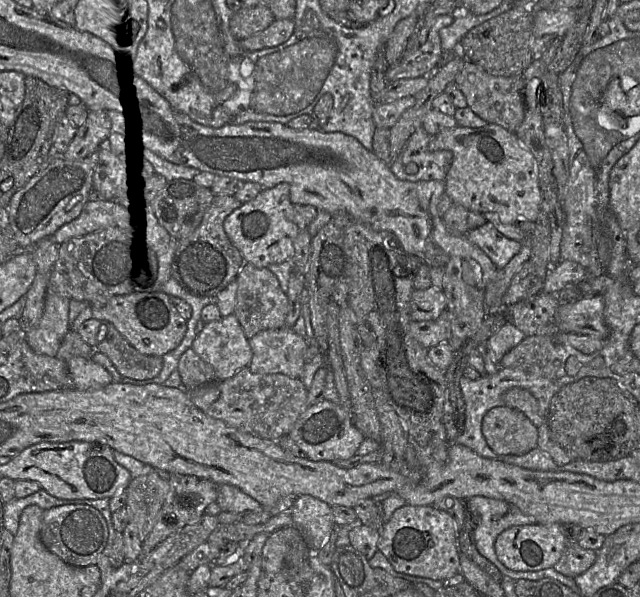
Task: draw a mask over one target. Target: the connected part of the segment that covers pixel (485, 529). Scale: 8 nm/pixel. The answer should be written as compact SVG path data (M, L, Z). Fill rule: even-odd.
M474 496L463 501L465 501L465 507L475 522L474 538L478 551L485 558L490 560L504 577L510 577L510 569L505 567L496 555L495 541L499 534L513 526L537 524L535 519L522 513L515 505L503 500L484 496Z

